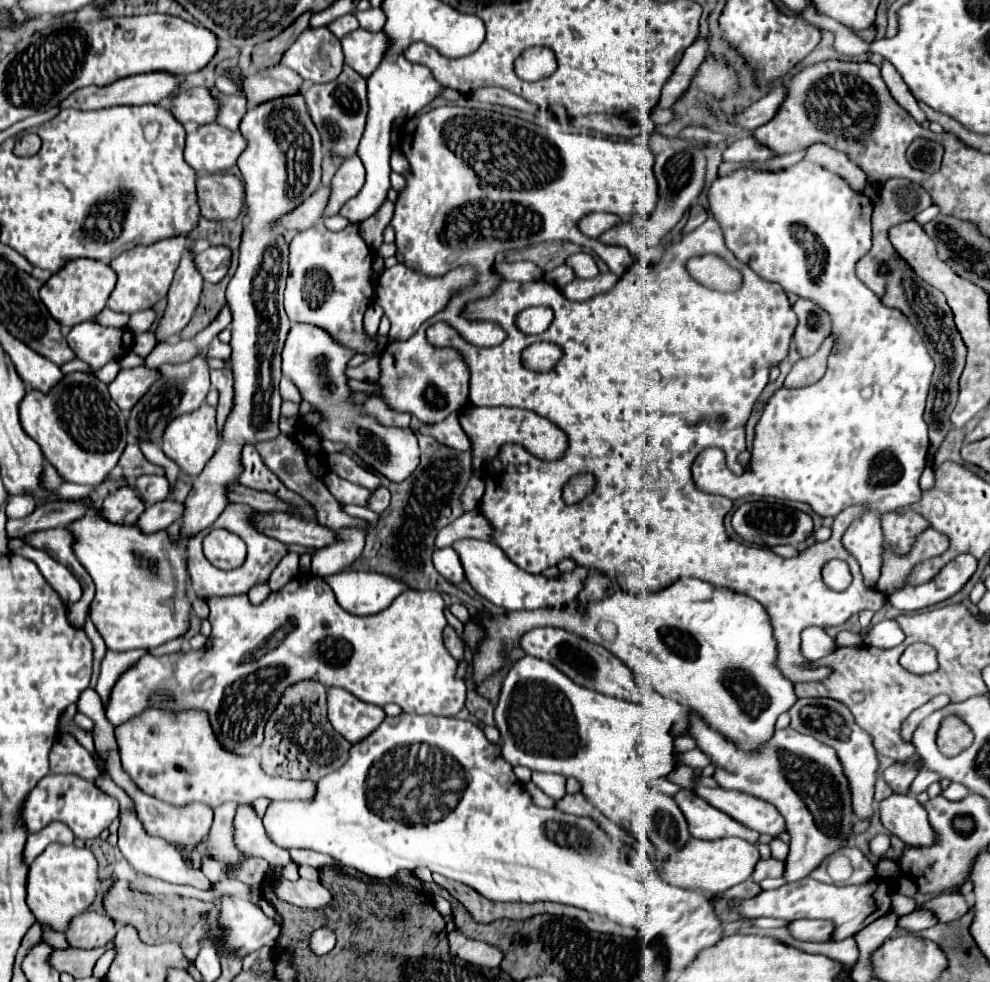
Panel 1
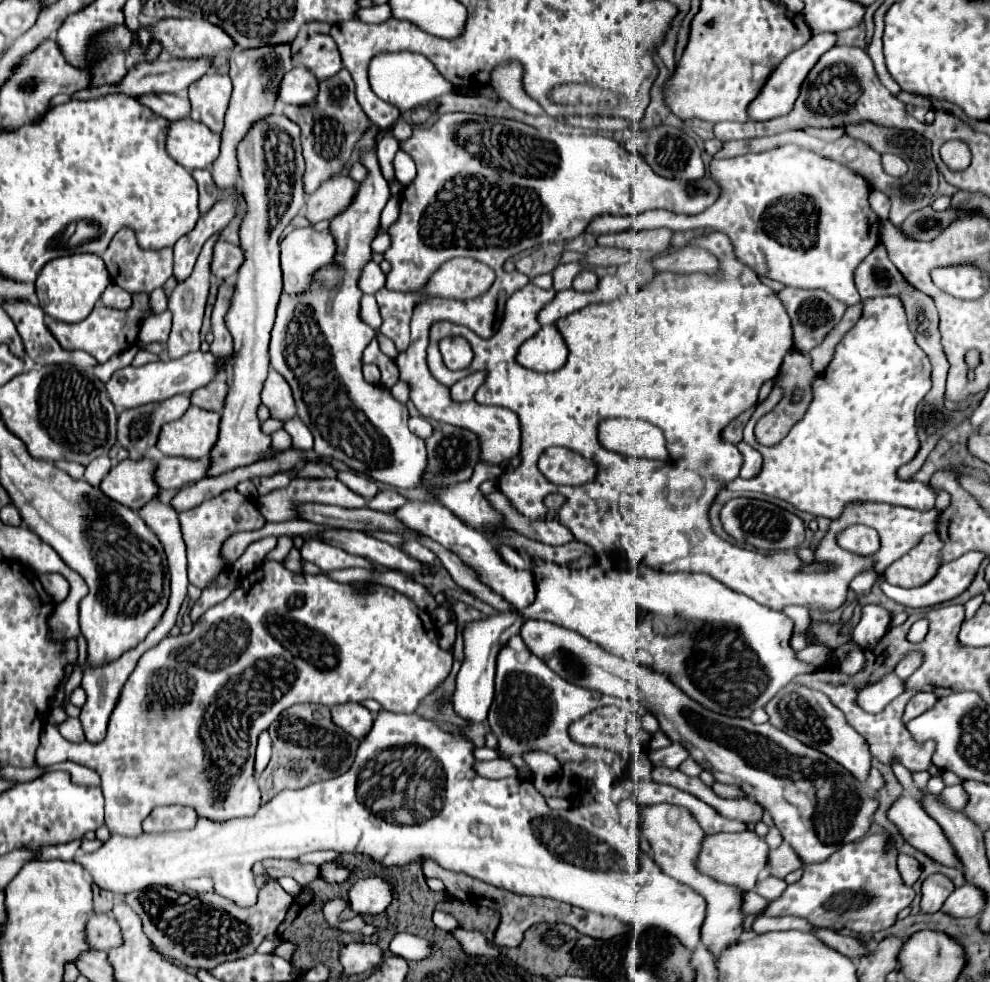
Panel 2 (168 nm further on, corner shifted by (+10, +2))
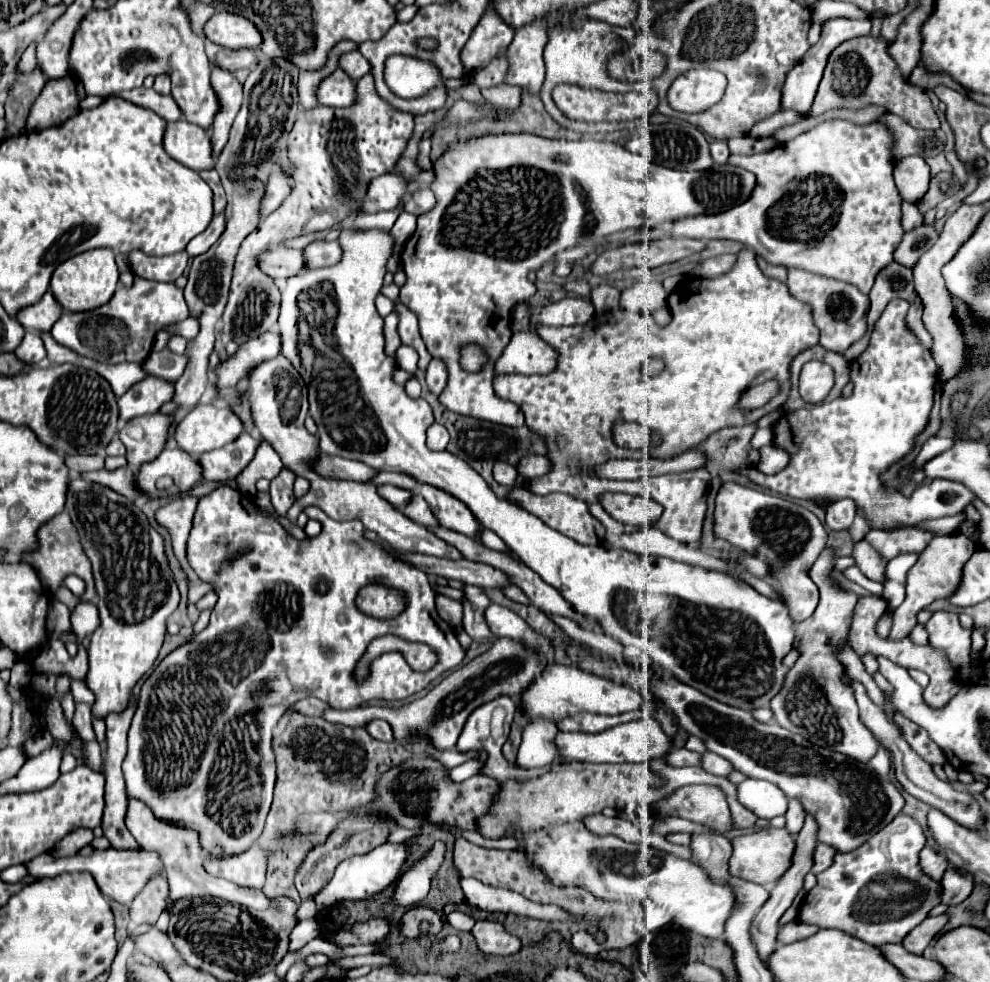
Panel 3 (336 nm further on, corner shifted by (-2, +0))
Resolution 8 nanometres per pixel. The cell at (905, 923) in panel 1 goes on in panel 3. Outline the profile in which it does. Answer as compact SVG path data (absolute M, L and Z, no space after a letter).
M947 868L941 880L943 886L943 894L941 894L941 902L947 906L955 906L959 902L963 902L971 890L973 890L973 878L967 874L959 874L955 868Z

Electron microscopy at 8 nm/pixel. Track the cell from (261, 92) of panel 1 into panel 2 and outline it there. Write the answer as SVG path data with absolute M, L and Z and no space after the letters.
M295 66L285 74L279 86L279 104L309 104L319 92L319 80L303 66Z

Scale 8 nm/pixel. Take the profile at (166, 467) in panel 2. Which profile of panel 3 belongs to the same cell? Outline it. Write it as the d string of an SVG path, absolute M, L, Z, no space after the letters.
M243 432L235 442L199 456L199 466L203 470L205 482L221 482L227 478L235 478L255 456L257 440Z

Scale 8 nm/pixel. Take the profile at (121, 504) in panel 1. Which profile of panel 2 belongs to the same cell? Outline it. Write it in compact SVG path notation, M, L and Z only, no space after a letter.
M127 458L119 462L103 478L101 490L111 500L129 506L135 512L161 492L159 484L155 484L155 464L151 458Z

